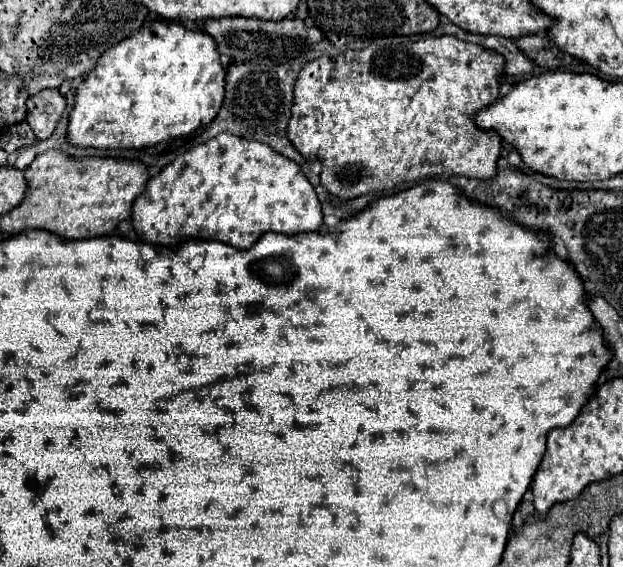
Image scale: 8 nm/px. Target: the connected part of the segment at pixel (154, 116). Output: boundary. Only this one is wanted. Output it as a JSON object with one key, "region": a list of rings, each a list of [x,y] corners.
{"region":[[[154,20],[154,22],[146,22],[138,32],[134,32],[134,36],[128,36],[126,40],[118,42],[114,48],[108,48],[104,52],[104,56],[98,60],[96,68],[90,72],[90,76],[86,76],[86,80],[78,86],[76,90],[76,106],[70,112],[70,124],[68,124],[68,138],[74,146],[78,148],[144,148],[144,146],[152,146],[158,142],[166,142],[170,138],[178,138],[178,136],[188,136],[192,134],[196,128],[208,126],[210,120],[214,120],[214,116],[218,114],[218,108],[222,106],[222,96],[224,96],[224,86],[226,86],[226,68],[220,62],[220,52],[218,48],[214,48],[214,40],[210,40],[210,36],[206,36],[206,32],[202,30],[190,30],[178,22],[170,22],[170,20]]]}

